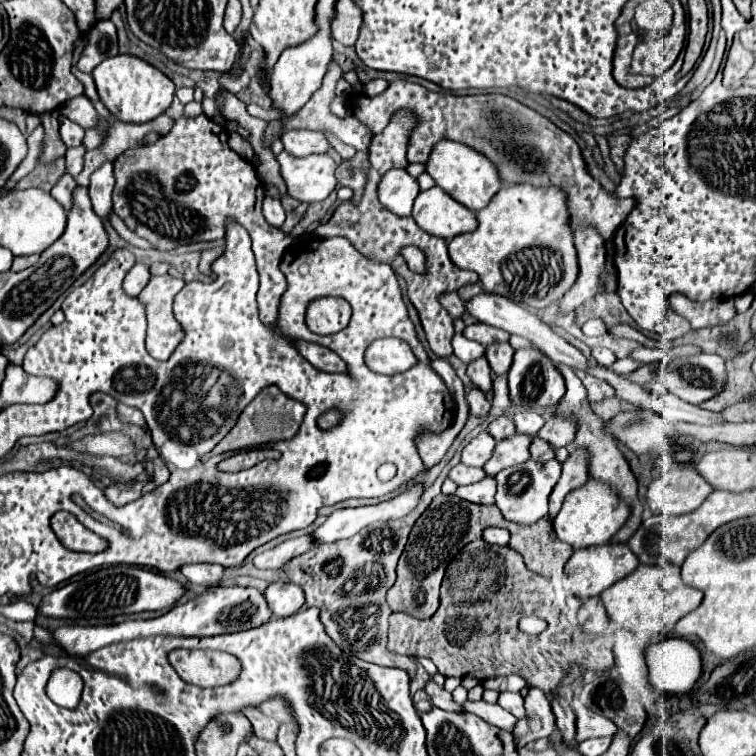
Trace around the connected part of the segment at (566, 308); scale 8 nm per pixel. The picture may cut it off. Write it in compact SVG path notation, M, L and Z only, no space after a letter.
M589 227L581 229L581 233L575 233L575 249L577 249L577 263L579 263L579 275L573 283L573 287L557 301L559 313L571 313L575 311L583 301L591 299L595 293L599 293L599 277L605 263L605 247L603 239Z

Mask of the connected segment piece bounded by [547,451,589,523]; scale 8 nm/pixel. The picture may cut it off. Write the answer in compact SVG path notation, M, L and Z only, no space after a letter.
M575 451L567 457L567 461L563 463L563 473L561 479L557 481L553 493L549 495L549 521L555 521L555 515L559 513L567 493L571 493L573 489L579 489L581 485L585 485L589 479L587 473L587 457L583 451Z

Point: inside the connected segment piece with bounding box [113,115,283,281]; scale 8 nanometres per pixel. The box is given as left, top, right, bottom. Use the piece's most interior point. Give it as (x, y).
(183, 189)

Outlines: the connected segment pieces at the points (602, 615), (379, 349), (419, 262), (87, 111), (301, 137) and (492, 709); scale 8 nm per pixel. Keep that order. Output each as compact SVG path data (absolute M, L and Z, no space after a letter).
M591 597L589 601L585 601L583 607L579 609L577 619L579 619L581 629L585 633L591 633L591 635L601 635L607 629L607 625L609 625L605 607L603 607L599 597Z
M379 339L373 341L365 351L365 363L377 373L401 373L415 365L415 355L401 339Z
M405 247L401 253L409 267L413 267L415 271L425 271L425 257L417 247Z
M79 95L79 97L73 97L73 99L69 99L61 109L59 109L59 113L61 115L65 115L65 117L69 117L71 121L75 121L75 123L79 123L81 127L95 127L97 125L97 119L99 119L99 115L95 113L95 109L93 109L93 103L85 97L85 95Z
M293 129L281 135L283 147L287 153L295 157L307 157L311 153L325 153L329 149L329 141L323 133L307 131L307 129Z
M467 701L467 703L463 703L463 709L481 717L489 725L495 725L495 727L505 729L505 731L511 731L515 721L517 721L509 711L501 709L499 705L489 705L485 701Z

